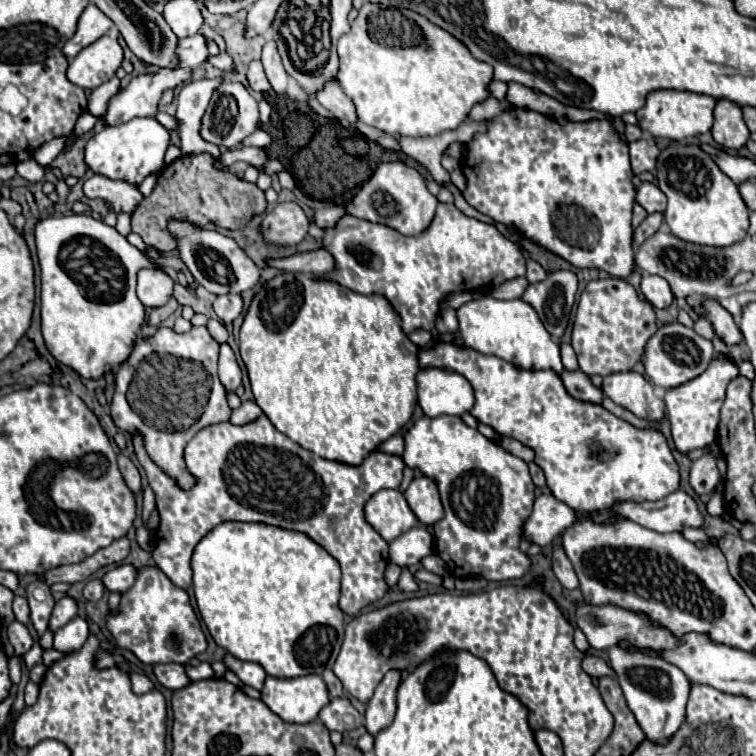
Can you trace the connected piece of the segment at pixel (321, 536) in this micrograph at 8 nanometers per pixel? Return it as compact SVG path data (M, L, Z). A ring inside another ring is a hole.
M263 414L257 420L243 426L237 426L231 422L219 422L219 424L199 430L184 450L186 466L197 478L197 484L191 490L181 490L161 468L157 468L157 464L151 458L147 458L141 434L133 434L133 446L135 446L137 460L141 462L147 474L147 482L155 492L157 510L161 516L161 524L155 534L153 560L175 586L179 588L191 586L191 552L195 544L217 524L227 522L227 520L239 520L239 522L265 522L271 526L303 532L311 540L315 540L319 546L323 546L333 558L337 558L343 572L339 606L345 614L355 616L365 606L385 596L389 586L383 580L383 572L389 562L389 552L387 552L389 546L365 522L363 506L381 488L399 488L401 478L403 478L403 468L405 468L399 456L391 456L381 450L375 450L359 466L325 460L301 448L293 440L289 440L275 426L271 428L269 418Z

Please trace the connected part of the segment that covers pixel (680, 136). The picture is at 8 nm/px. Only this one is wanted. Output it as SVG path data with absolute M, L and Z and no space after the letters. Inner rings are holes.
M655 90L647 94L647 102L637 110L637 120L641 130L647 130L653 138L667 140L685 140L699 134L705 134L713 126L713 108L715 98L695 92L679 92L679 90Z

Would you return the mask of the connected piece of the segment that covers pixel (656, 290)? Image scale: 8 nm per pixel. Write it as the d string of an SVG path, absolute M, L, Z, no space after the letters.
M643 276L641 278L641 292L655 308L667 308L673 300L673 292L661 276Z

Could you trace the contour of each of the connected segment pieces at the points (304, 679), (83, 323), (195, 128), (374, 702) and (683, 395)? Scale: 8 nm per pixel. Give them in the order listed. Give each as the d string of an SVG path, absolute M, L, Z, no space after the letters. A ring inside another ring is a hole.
M307 674L297 678L267 676L261 700L285 722L313 722L319 710L329 704L329 692L321 676Z
M87 214L51 216L45 220L37 220L35 244L41 268L41 328L49 352L61 364L73 368L83 378L99 378L105 372L117 368L131 354L137 330L145 322L145 308L135 296L135 276L139 268L147 268L151 266L151 262L115 228ZM73 238L91 238L119 256L119 262L125 268L125 286L119 298L115 298L113 302L107 302L105 298L87 298L85 290L61 268L59 250Z
M223 78L187 82L181 88L177 100L177 120L181 122L179 136L181 136L181 152L185 156L189 156L191 152L211 152L217 160L221 158L221 150L215 148L213 144L207 144L199 136L199 120L203 117L211 100L211 92L215 90L215 84L219 84L219 80Z
M389 670L385 678L375 688L373 698L367 704L365 712L365 728L369 734L377 734L379 730L387 728L395 716L395 700L397 700L397 686L401 680L399 670Z
M717 354L707 370L685 384L677 388L669 388L665 392L665 402L667 402L667 418L671 424L671 434L675 440L675 446L679 452L689 452L693 448L705 448L715 442L717 436L717 422L719 422L719 410L725 400L725 390L727 384L739 376L739 368L733 360L725 358L723 354Z

